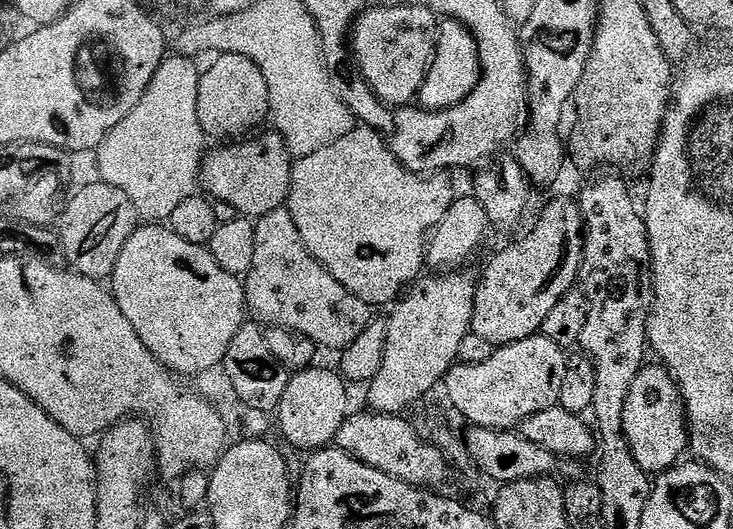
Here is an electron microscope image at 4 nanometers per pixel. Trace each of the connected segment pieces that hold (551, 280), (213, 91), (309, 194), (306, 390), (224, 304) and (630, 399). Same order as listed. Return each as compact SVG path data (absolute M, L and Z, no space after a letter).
M575 199L572 200L552 200L544 208L544 213L540 217L535 217L536 225L525 234L521 240L513 242L509 248L504 248L488 265L484 268L484 276L479 277L476 286L476 301L474 301L474 310L472 311L472 331L478 334L478 338L486 338L486 342L490 342L493 346L503 346L513 344L519 340L525 340L528 336L535 336L543 329L546 322L546 314L550 314L550 310L558 302L558 298L562 298L566 293L573 291L574 285L577 283L580 275L580 263L582 262L582 254L584 253L584 219L580 213L579 203Z
M220 54L213 60L216 61L200 73L198 122L205 137L243 137L256 130L251 128L269 119L270 90L266 90L266 78L262 78L262 70L258 70L258 66L242 54Z
M356 126L351 132L338 138L338 142L330 142L330 146L322 146L322 150L314 150L314 154L301 156L293 163L292 181L286 207L288 213L294 218L294 226L298 226L298 234L302 238L306 250L310 250L310 254L315 260L326 270L330 270L330 274L334 274L334 278L338 278L338 282L342 282L342 286L346 286L346 290L350 290L350 294L362 298L362 302L366 302L370 306L388 303L391 305L425 271L428 238L432 235L433 228L438 226L438 222L442 222L446 210L450 210L454 199L452 188L444 179L445 177L440 174L427 176L411 172L409 168L402 166L402 162L398 162L396 155L388 149L388 143L373 128Z
M313 366L299 369L289 379L278 409L280 432L296 448L319 450L335 441L342 422L350 415L349 385L339 371Z
M167 226L137 227L136 231L132 233L132 237L126 242L126 246L122 246L122 254L118 254L118 262L110 277L110 291L118 302L118 310L122 310L122 314L126 314L130 326L134 326L134 334L138 334L138 338L142 338L142 342L154 354L157 362L164 365L169 372L179 374L184 378L200 376L203 372L210 371L211 368L219 369L226 358L226 350L230 350L230 342L234 342L234 334L238 334L238 330L246 323L246 301L241 277L226 274L226 270L222 270L222 266L218 266L218 262L214 262L211 252L205 245L186 242L186 238L178 238L178 234L174 234L172 229Z
M652 362L634 378L634 386L630 386L630 394L626 394L622 426L630 454L634 454L634 462L638 462L644 472L659 474L681 463L683 456L680 455L689 447L686 413L680 387L667 368Z

